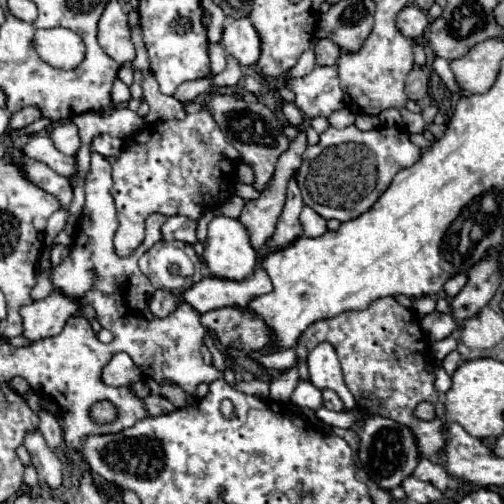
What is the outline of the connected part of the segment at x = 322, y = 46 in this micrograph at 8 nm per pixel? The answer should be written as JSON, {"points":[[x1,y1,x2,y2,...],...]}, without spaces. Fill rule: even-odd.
{"points":[[319,39,317,41,317,45,315,45,317,65,335,65,339,55,341,55,339,47,335,47,335,43,331,43,329,39]]}

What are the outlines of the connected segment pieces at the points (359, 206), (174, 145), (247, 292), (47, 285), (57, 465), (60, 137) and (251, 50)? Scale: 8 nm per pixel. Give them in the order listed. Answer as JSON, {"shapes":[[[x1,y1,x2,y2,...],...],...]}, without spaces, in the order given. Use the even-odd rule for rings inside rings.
{"shapes":[[[355,125,345,129,329,127,321,133,319,145,307,147,303,153,303,163,297,173,303,203,325,219,349,221,349,209,357,213,367,211,389,187,395,173,411,167,419,157,419,147,411,143,403,127,379,127,371,131,359,131]],[[199,101,185,103,183,119,157,121,157,123,149,125,145,131,135,133,135,141,131,137,127,141,127,147,119,155,119,159,115,159,111,163,111,167,113,167,111,195,115,199,117,217,119,217,119,229,113,239,115,253,121,257,127,257,127,255,131,255,131,251,135,251,135,247,139,247,139,243,145,237,145,229,143,229,145,219,151,213,161,213,165,217,185,215,185,217,197,221,205,213,207,207,223,205,235,191,235,181,225,181,225,177,235,173,233,169,237,167,235,165,237,161,239,161,239,151,235,147,231,147,229,143,225,143,223,131,219,129,211,111,207,109,207,105,203,105]],[[255,269,249,279,239,283,205,277,183,293,183,301,195,307,199,313,207,313,221,307,245,307,253,297,259,297,267,291,271,291,271,281,267,279,263,269]],[[43,271,39,277,37,277,37,285,33,287,31,291,31,297,37,301,37,299,45,299,47,295,53,293,53,285,49,281,49,271]],[[33,431,25,439,25,449,31,455,31,463,35,471,39,473,41,483,45,483,49,489,59,489,61,487,61,461,57,459,55,451,51,451,39,431]],[[59,121,53,125,51,133,49,133,51,141,55,143,55,147,63,153,63,155,75,155,77,149,81,147,79,135,77,135,77,127,71,121]],[[249,17,243,19,229,19,223,27,223,37,221,37,223,49,233,55,243,67,255,65,259,59,259,37,257,31,251,25]]]}

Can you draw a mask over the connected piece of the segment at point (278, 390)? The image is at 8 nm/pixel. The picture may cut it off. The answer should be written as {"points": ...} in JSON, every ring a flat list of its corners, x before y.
{"points":[[296,366,280,373,276,379,270,383,270,399,273,401,286,402,299,382,299,372]]}

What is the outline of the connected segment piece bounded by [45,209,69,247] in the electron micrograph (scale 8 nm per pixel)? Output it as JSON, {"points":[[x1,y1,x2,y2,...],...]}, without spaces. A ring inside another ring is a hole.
{"points":[[59,209,59,211,55,211,55,213,49,217,47,229,45,229,45,243,47,243,49,247,53,245,53,237,55,237,61,229,65,229,67,221,69,221,69,209]]}

